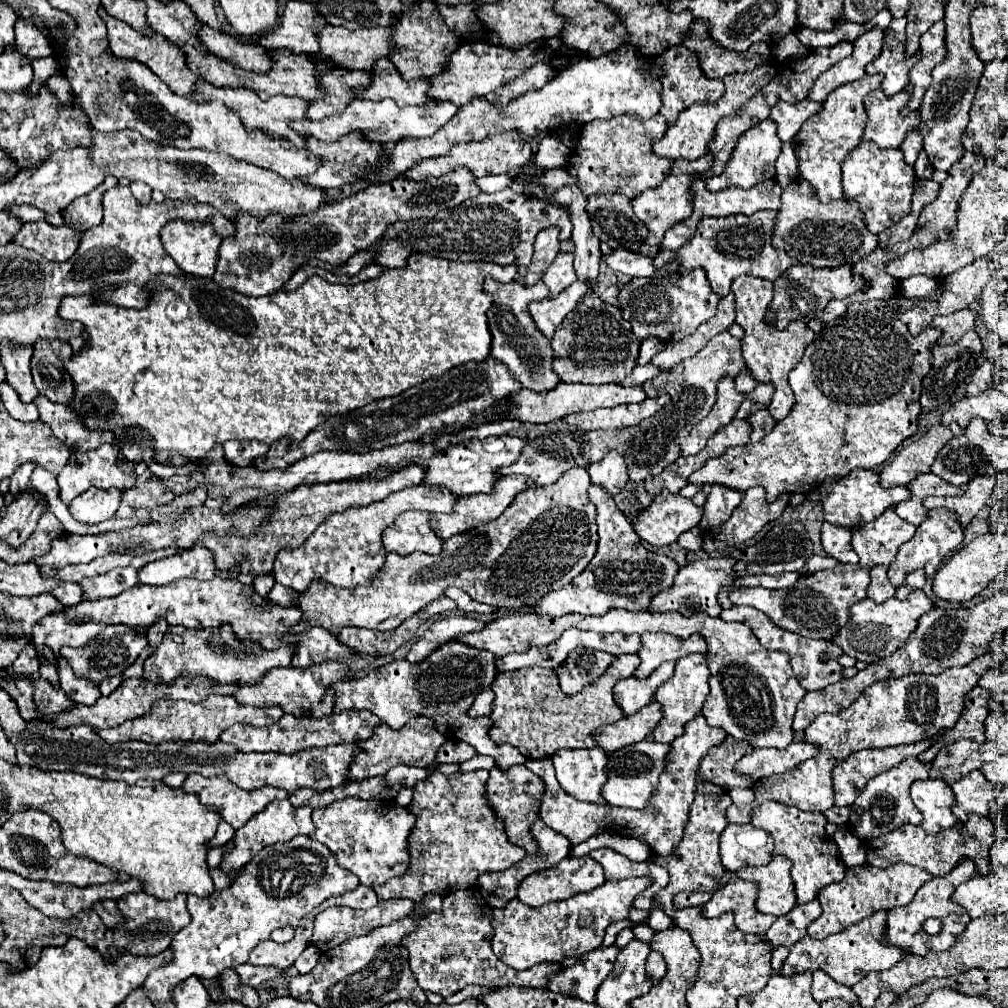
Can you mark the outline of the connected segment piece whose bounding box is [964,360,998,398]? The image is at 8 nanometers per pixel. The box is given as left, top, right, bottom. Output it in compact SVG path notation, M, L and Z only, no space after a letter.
M984 360L976 368L970 384L967 386L966 396L980 396L984 390L988 390L994 384L994 374L998 372L998 366L992 360Z

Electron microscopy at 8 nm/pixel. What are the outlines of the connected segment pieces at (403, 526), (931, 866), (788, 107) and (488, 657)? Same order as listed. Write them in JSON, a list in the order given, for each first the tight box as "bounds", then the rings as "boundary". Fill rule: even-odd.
[{"bounds":[382,512,442,556],"boundary":[[[404,512],[382,532],[382,544],[386,552],[400,556],[412,552],[438,554],[442,540],[430,530],[426,512]]]},{"bounds":[866,814,996,876],"boundary":[[[972,814],[968,822],[962,824],[960,836],[958,836],[958,826],[946,828],[934,836],[926,834],[922,826],[914,824],[904,824],[898,830],[892,830],[890,834],[882,838],[874,838],[866,842],[866,862],[876,868],[888,868],[898,862],[906,862],[912,866],[920,866],[932,876],[946,876],[950,870],[960,862],[960,858],[970,858],[976,866],[978,874],[988,874],[990,872],[990,846],[996,842],[994,838],[994,826],[988,818]]]},{"bounds":[770,100,822,142],"boundary":[[[802,100],[796,104],[778,102],[774,106],[774,110],[770,112],[770,120],[776,122],[776,126],[778,126],[778,138],[782,142],[790,142],[794,138],[794,134],[800,130],[802,122],[806,122],[806,118],[816,114],[820,108],[822,108],[822,104],[812,102],[812,100]]]},{"bounds":[334,642,526,770],"boundary":[[[450,642],[434,650],[424,662],[410,664],[406,660],[394,660],[390,664],[384,664],[376,670],[372,670],[364,678],[346,680],[346,682],[334,682],[334,714],[340,714],[344,710],[370,710],[378,718],[382,718],[390,728],[400,730],[410,718],[426,716],[434,720],[436,730],[442,732],[448,740],[456,738],[462,742],[468,742],[476,748],[478,754],[488,754],[494,758],[496,768],[508,770],[510,766],[524,764],[526,758],[512,748],[510,744],[496,746],[490,742],[488,730],[490,730],[490,718],[470,718],[466,712],[472,706],[474,698],[484,690],[484,686],[490,686],[496,678],[494,668],[494,656],[490,652],[474,650],[468,646],[462,646],[460,642]]]}]

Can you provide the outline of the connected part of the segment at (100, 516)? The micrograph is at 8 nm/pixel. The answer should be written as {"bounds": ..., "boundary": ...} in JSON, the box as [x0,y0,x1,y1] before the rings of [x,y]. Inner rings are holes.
{"bounds":[70,490,122,524],"boundary":[[[88,490],[70,504],[70,514],[82,524],[98,524],[114,518],[122,492],[118,490]]]}

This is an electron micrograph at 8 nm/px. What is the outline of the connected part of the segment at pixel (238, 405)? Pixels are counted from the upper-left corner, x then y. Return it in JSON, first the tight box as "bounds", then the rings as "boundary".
{"bounds":[58,254,518,478],"boundary":[[[410,254],[406,268],[384,270],[378,278],[358,282],[354,286],[328,284],[320,276],[310,276],[296,290],[286,290],[286,292],[278,290],[274,294],[260,296],[260,298],[252,298],[252,296],[244,296],[244,294],[234,292],[234,290],[220,288],[210,278],[200,278],[200,276],[190,276],[190,274],[186,278],[160,274],[156,280],[150,280],[148,282],[150,300],[148,300],[148,306],[142,310],[128,310],[128,308],[100,302],[98,294],[102,290],[110,290],[114,286],[94,288],[86,294],[80,294],[80,296],[64,296],[60,302],[60,308],[58,308],[58,316],[64,320],[82,322],[86,328],[86,334],[88,334],[80,352],[76,352],[70,362],[66,362],[66,370],[74,382],[74,396],[72,396],[70,408],[76,414],[80,414],[80,418],[88,430],[110,430],[116,436],[120,450],[122,450],[122,456],[126,460],[136,462],[136,464],[144,462],[150,468],[150,472],[158,474],[160,478],[170,478],[174,474],[194,472],[200,466],[198,458],[202,458],[206,452],[210,452],[216,442],[260,440],[264,444],[272,444],[274,440],[280,440],[284,436],[288,440],[300,442],[306,438],[306,434],[312,428],[322,424],[328,416],[344,414],[348,410],[366,406],[372,400],[402,394],[404,390],[408,390],[424,380],[438,378],[438,376],[446,374],[450,368],[460,366],[468,360],[482,362],[490,354],[490,330],[486,324],[486,320],[488,320],[486,310],[490,306],[490,296],[482,292],[482,282],[484,282],[486,272],[500,282],[510,282],[516,278],[518,268],[490,264],[490,262],[488,264],[478,264],[478,262],[464,264],[460,260],[452,262],[446,258],[432,258],[426,254],[422,254],[422,256]]]}

